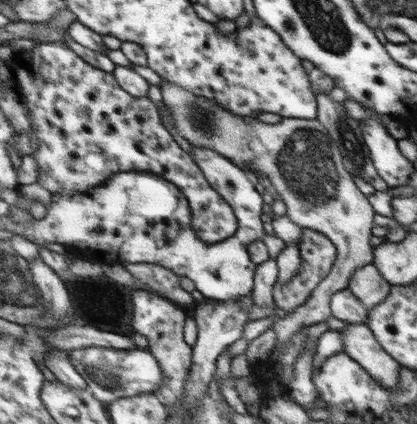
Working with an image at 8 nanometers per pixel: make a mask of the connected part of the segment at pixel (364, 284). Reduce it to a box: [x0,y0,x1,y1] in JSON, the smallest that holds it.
[348,263,391,312]

